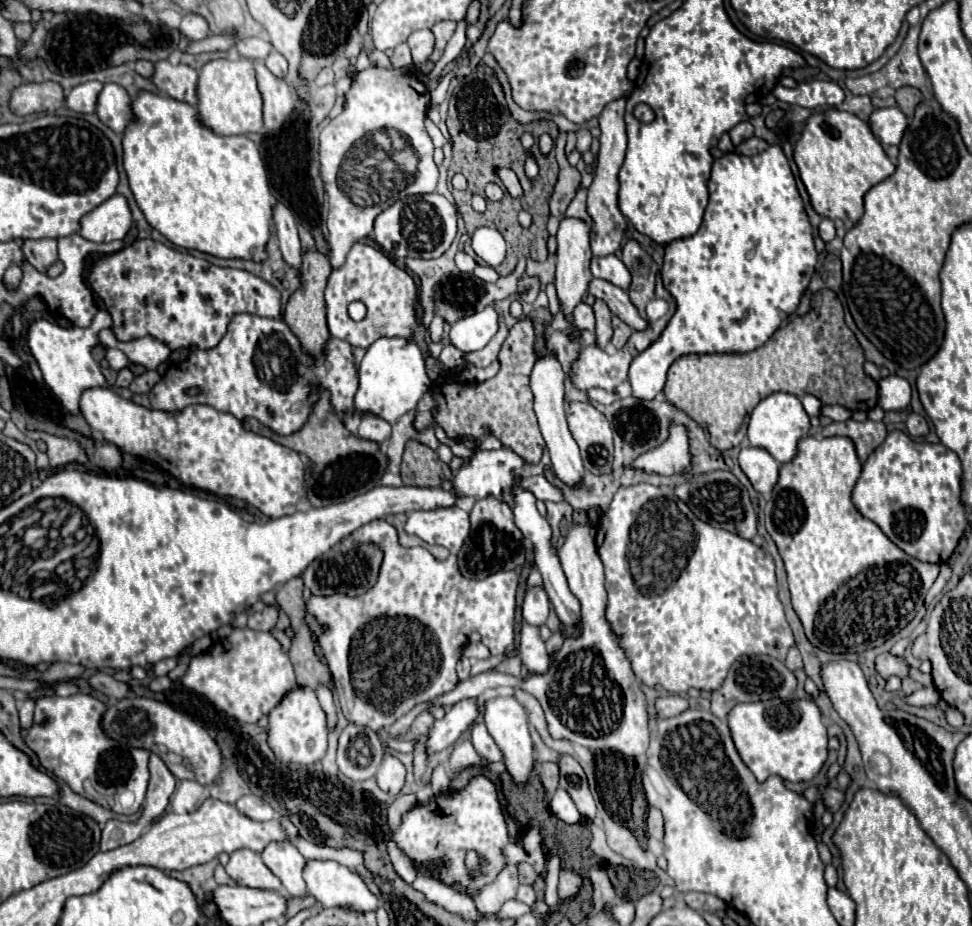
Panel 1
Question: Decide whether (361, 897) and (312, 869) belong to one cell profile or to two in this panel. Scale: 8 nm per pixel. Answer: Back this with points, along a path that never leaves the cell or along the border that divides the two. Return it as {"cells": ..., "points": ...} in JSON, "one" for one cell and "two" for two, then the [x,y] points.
{"cells":"one","points":[[333,891]]}

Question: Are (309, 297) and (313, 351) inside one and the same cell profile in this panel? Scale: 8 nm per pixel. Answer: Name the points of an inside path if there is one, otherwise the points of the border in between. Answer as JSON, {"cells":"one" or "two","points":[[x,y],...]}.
{"cells":"one","points":[[305,324]]}

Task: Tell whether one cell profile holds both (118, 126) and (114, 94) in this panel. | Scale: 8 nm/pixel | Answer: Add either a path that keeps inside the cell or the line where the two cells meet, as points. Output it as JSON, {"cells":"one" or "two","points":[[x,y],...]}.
{"cells":"one","points":[[125,109]]}

